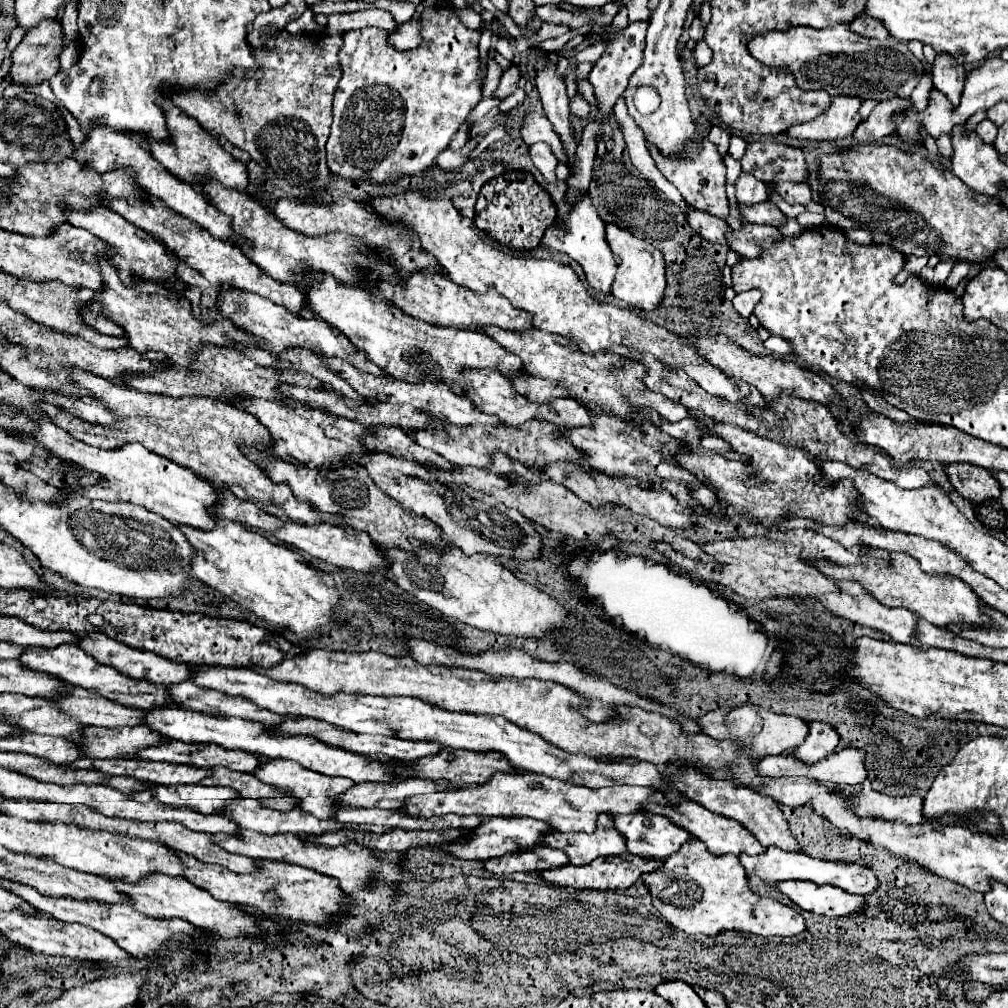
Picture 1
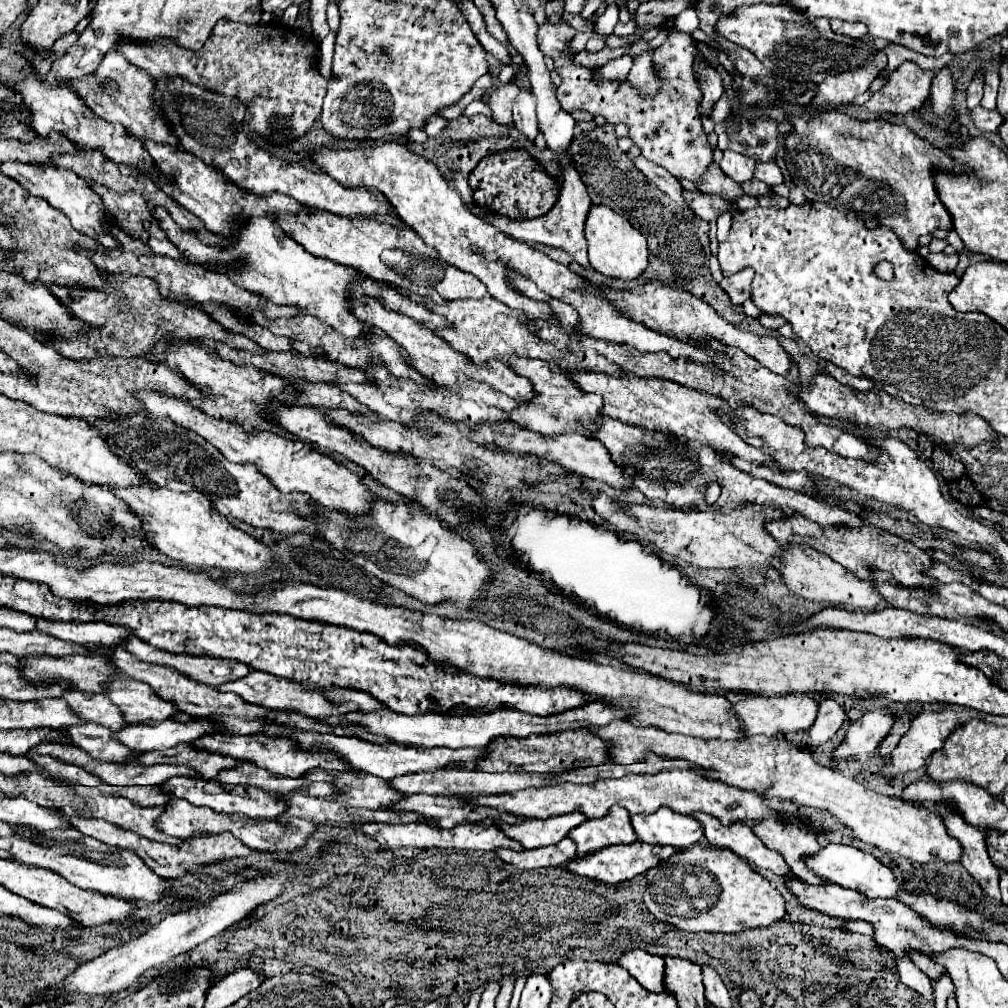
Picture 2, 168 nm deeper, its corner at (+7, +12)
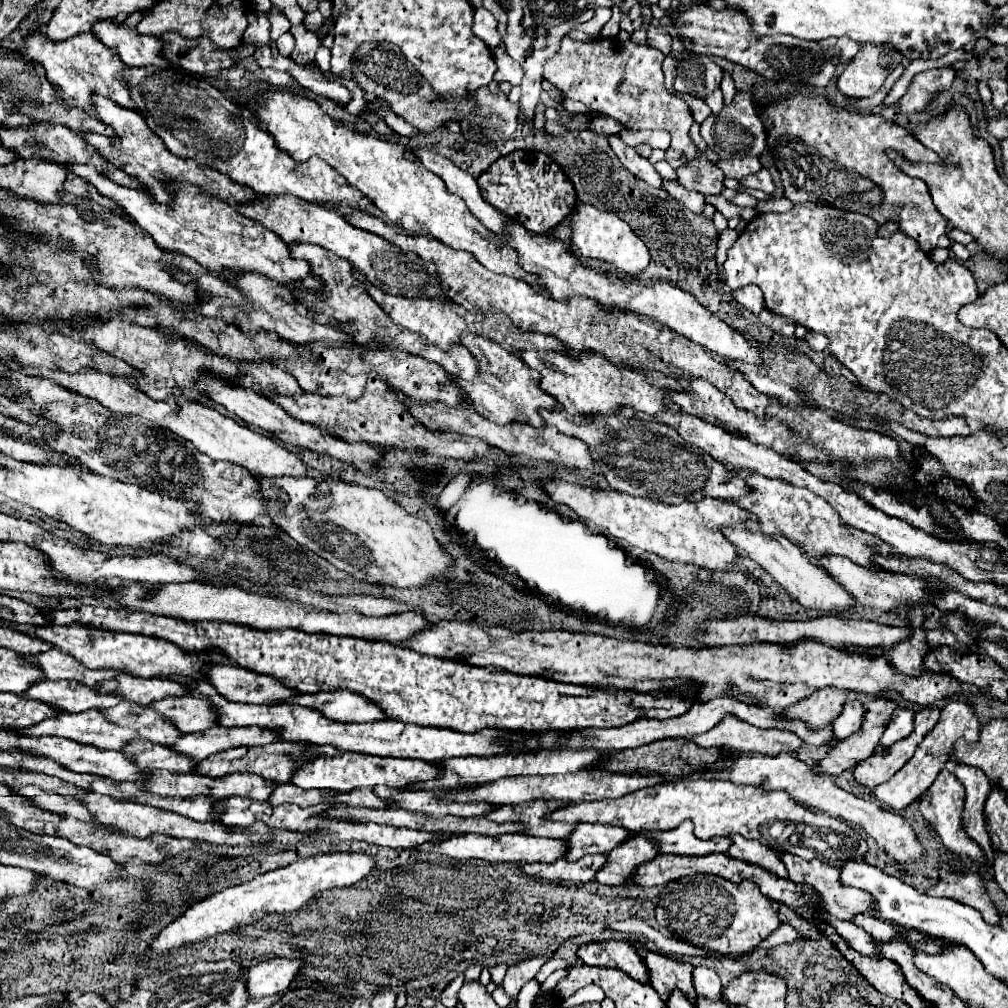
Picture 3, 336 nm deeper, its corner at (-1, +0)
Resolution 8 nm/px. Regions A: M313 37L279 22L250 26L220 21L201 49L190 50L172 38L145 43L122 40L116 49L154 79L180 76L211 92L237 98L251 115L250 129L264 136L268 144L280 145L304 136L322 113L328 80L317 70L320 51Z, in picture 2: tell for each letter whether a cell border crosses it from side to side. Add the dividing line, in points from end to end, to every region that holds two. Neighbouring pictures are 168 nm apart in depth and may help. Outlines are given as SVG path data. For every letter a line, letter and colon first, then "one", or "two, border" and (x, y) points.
A: one

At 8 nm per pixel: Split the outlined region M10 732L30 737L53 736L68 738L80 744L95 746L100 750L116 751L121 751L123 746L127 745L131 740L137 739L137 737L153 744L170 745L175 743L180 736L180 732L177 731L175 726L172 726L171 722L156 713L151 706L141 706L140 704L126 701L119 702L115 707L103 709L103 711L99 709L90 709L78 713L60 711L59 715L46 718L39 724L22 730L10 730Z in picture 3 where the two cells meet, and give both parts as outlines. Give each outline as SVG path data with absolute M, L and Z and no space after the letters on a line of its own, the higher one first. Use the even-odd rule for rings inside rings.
M122 701L115 707L103 709L102 716L114 726L136 732L143 741L153 744L170 745L180 736L171 722L148 705Z
M90 709L78 713L60 711L59 715L55 715L52 718L46 718L39 722L39 724L23 728L22 730L10 730L10 732L30 737L53 736L68 738L69 740L79 742L80 744L95 746L95 748L100 748L100 750L116 751L121 751L123 746L138 737L136 732L114 726L107 722L105 717L102 716L102 711L99 709Z

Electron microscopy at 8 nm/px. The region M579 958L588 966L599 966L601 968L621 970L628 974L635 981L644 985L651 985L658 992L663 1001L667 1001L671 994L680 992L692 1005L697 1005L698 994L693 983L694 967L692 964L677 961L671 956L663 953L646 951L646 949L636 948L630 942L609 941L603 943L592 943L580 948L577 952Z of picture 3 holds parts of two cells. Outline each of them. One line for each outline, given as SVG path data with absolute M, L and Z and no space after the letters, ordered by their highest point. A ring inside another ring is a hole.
M609 941L592 943L580 948L577 952L579 958L588 966L621 970L635 981L650 985L650 970L638 948L625 941Z
M638 948L638 951L650 970L650 985L663 1001L667 1001L671 994L680 992L692 1005L697 1005L698 994L693 983L692 964L677 961L661 952L650 952L642 948Z

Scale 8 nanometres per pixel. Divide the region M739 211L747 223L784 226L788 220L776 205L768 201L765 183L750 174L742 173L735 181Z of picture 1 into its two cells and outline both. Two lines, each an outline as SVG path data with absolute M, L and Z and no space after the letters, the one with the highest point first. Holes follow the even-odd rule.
M742 173L735 181L736 199L741 206L752 206L768 201L765 183L750 174Z
M764 201L752 206L739 205L739 211L747 223L779 227L784 226L788 220L786 214L770 201Z

